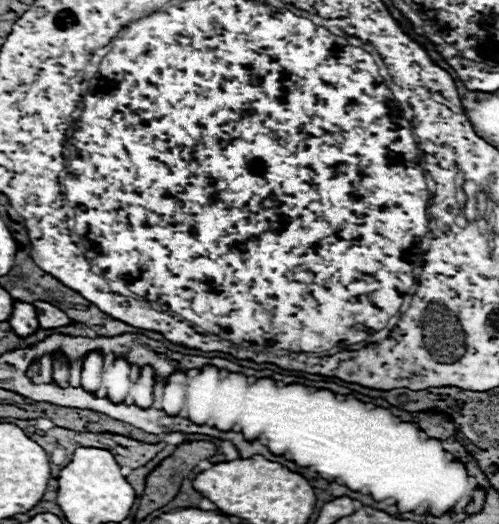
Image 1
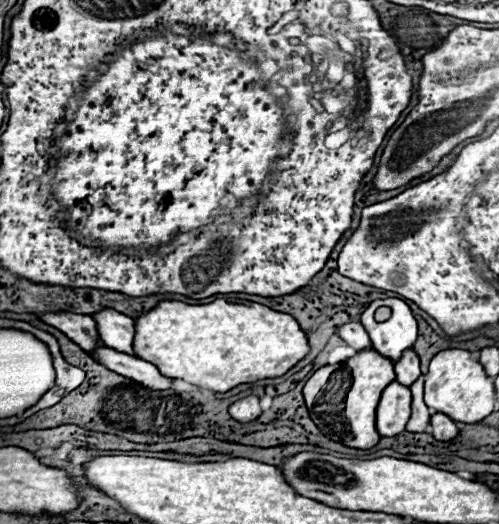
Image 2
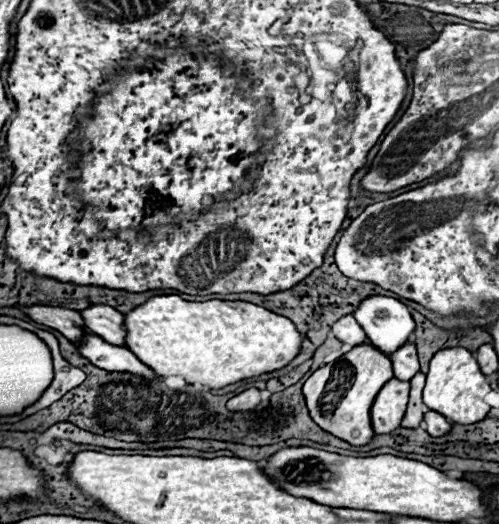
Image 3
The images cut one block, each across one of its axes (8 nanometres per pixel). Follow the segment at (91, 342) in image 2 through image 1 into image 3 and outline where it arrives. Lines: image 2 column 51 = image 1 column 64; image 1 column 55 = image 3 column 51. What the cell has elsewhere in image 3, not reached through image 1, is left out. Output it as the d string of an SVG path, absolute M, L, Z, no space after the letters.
M42 304L20 306L20 310L26 316L30 316L34 322L58 330L70 342L80 340L80 334L88 332L84 328L84 322L82 322L80 314L76 310L66 310L66 308L60 308L60 306L42 306Z

